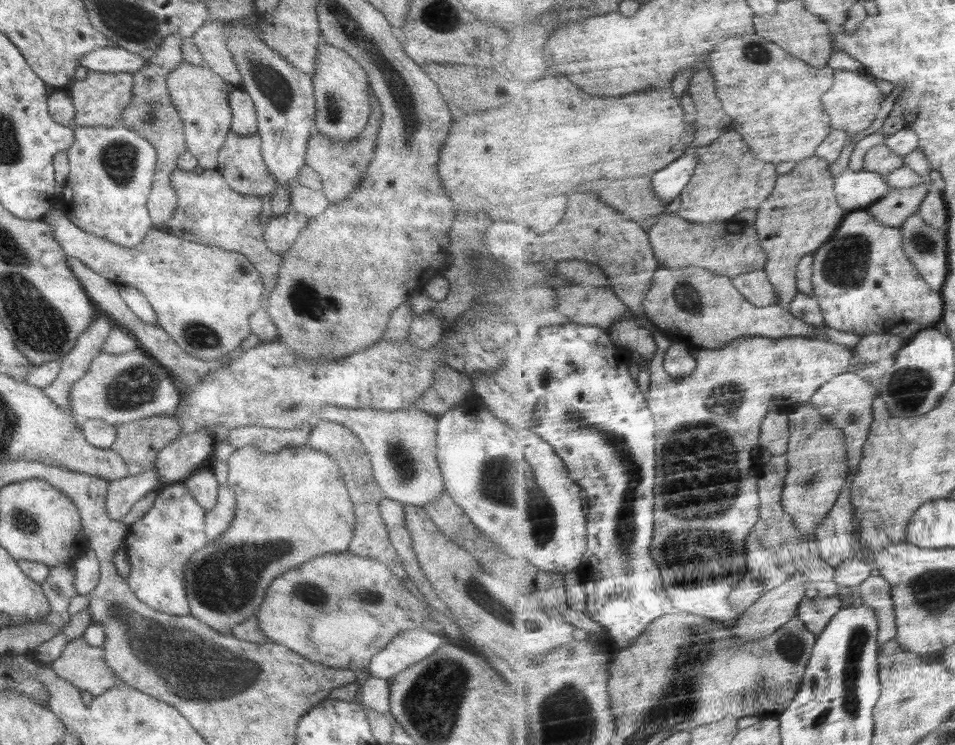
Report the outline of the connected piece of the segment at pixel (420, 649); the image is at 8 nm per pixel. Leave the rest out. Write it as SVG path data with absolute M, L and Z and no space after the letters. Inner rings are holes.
M424 629L399 632L378 654L372 657L368 666L372 676L387 680L394 678L409 666L432 656L439 646L446 644L447 636Z

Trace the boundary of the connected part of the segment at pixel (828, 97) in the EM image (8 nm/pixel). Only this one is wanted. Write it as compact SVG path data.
M835 69L834 80L836 80L834 86L822 96L824 110L826 113L830 113L830 117L833 119L833 128L836 130L843 128L851 138L872 128L886 99L880 86L874 80L868 80L866 73L858 74L852 70Z

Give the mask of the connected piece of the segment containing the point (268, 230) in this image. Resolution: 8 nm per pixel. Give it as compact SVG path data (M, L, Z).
M288 209L280 217L274 217L263 227L267 247L283 255L294 244L296 237L307 227L308 217Z

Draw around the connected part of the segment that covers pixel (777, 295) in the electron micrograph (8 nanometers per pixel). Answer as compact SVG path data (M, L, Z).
M764 269L753 270L745 275L733 279L734 284L741 289L742 294L753 301L754 304L762 306L774 306L781 302L781 293L769 279L770 275Z

